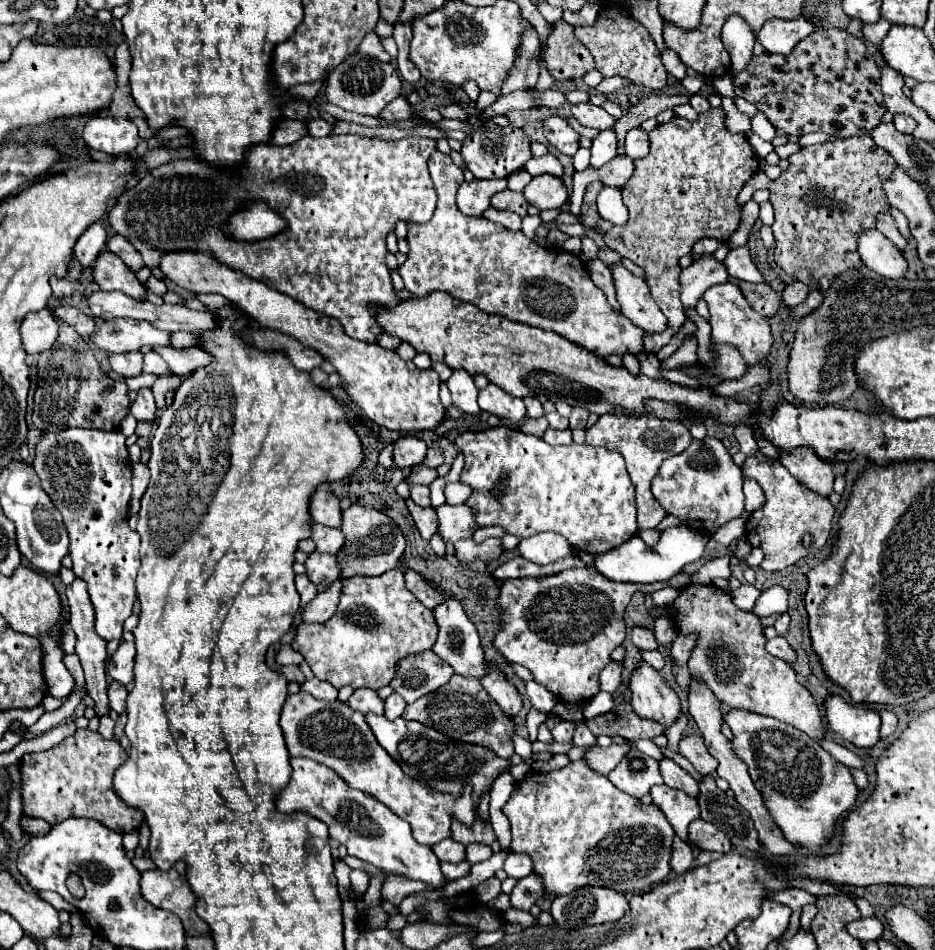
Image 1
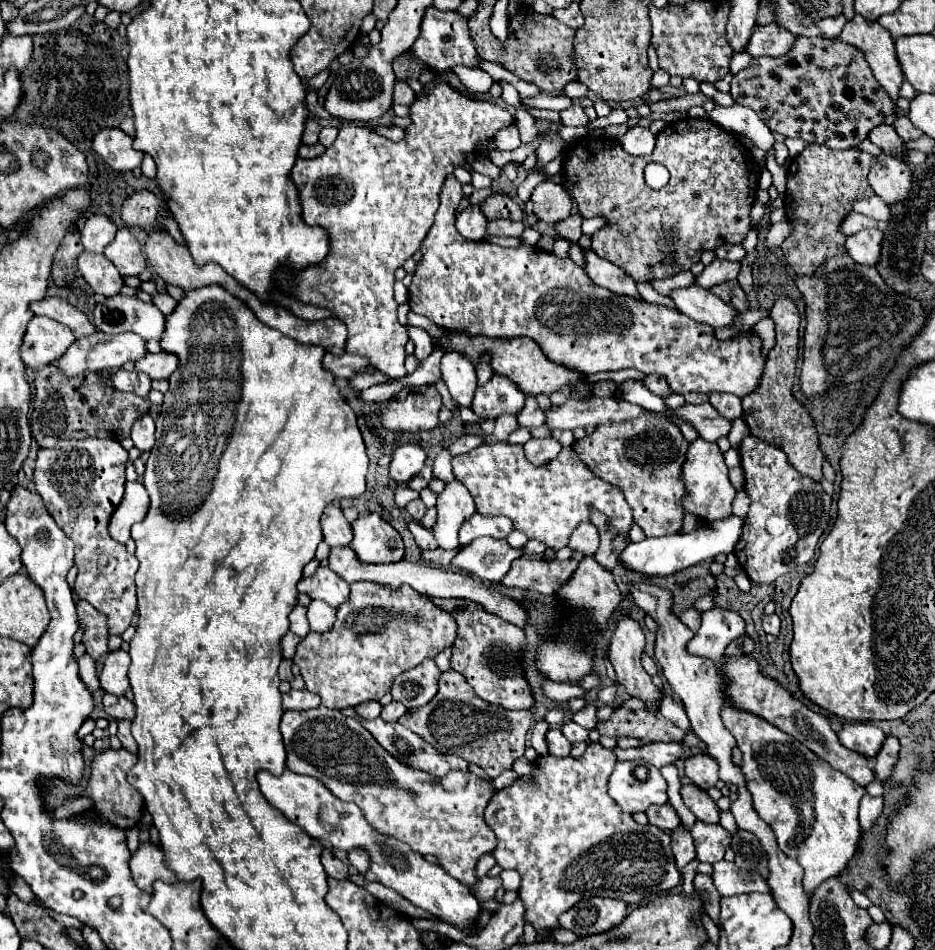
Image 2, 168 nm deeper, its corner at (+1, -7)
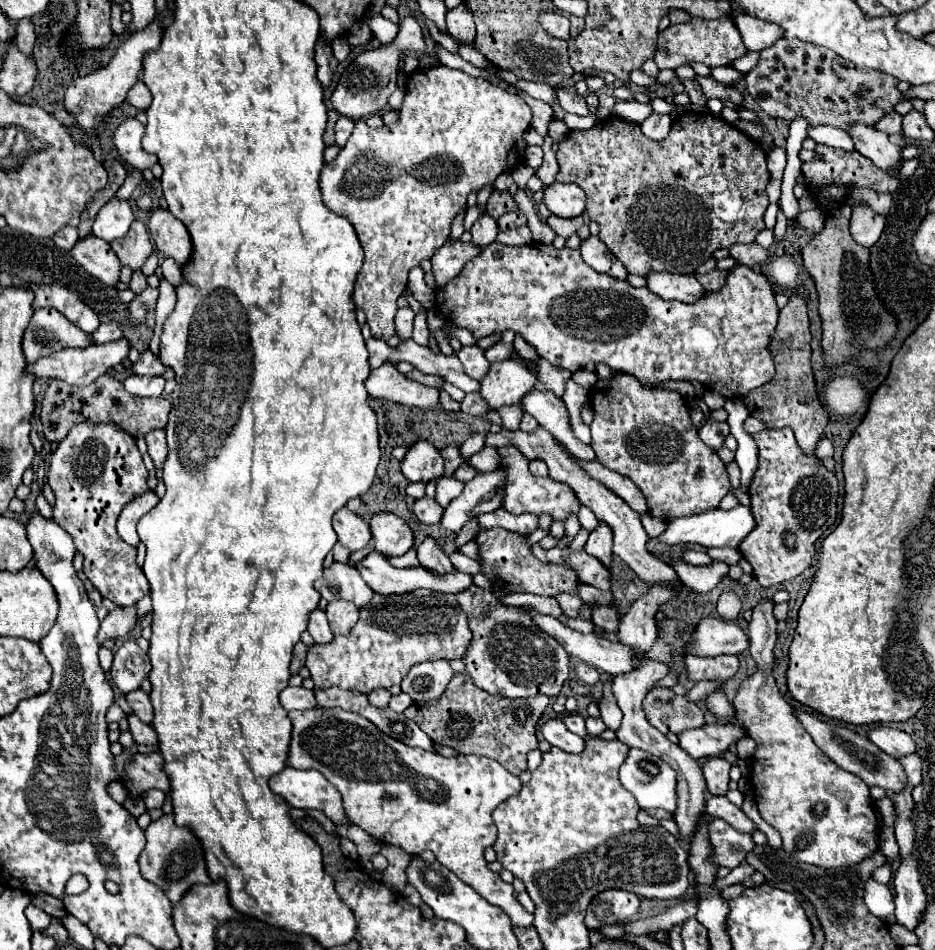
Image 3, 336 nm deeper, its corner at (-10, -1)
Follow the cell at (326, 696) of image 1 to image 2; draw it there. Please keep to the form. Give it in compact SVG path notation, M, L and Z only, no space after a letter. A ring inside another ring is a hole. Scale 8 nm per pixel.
M291 690L287 694L281 694L281 698L283 710L311 710L321 704L321 698L307 690Z

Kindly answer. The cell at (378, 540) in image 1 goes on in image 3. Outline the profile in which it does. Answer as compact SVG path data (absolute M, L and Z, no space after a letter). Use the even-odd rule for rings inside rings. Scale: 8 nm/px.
M392 512L374 514L370 520L374 550L384 556L402 556L414 546L412 528Z

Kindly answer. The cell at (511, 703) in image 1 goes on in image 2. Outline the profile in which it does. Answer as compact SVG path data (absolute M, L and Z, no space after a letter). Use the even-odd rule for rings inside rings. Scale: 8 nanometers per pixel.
M431 598L441 610L449 612L457 622L457 638L453 644L453 656L451 656L451 668L457 670L475 690L479 698L483 698L489 704L497 704L509 710L519 708L533 708L535 698L533 690L525 678L523 666L521 666L521 654L527 648L527 636L521 628L507 624L505 620L489 614L483 610L481 604L471 600L443 600L443 598Z

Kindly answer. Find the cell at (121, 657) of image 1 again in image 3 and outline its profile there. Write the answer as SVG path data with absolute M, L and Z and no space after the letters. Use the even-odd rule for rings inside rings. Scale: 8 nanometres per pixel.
M124 640L114 652L114 664L110 670L112 682L124 692L138 690L142 680L150 674L150 658L138 648L134 640Z

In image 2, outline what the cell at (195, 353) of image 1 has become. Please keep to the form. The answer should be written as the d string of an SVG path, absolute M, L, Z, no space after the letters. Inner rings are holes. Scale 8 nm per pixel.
M167 352L159 354L145 354L145 358L139 358L135 362L137 372L145 372L151 378L169 378L177 368L177 358Z

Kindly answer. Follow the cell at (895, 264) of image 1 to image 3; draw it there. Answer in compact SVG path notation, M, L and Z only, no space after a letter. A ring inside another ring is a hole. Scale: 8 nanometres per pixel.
M860 206L852 210L850 220L850 234L860 246L874 246L884 230L884 216L874 214L868 206Z

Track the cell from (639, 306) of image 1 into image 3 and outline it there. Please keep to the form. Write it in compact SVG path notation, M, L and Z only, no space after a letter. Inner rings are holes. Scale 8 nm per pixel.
M590 236L588 240L584 240L580 246L580 254L582 254L584 262L588 266L592 266L596 272L608 274L618 280L628 278L628 270L624 268L624 264L612 252L608 252L606 244L598 236Z

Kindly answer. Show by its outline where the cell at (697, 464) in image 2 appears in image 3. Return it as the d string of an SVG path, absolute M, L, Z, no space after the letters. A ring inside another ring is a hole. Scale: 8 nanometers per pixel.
M710 420L710 422L704 424L704 428L698 434L700 434L704 444L708 444L712 450L718 450L720 446L724 446L724 440L726 440L728 432L730 432L728 422L714 422L714 420Z

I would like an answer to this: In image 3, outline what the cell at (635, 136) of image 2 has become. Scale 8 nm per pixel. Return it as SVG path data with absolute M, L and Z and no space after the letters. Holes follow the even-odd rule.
M650 114L642 124L642 134L648 136L650 140L664 140L670 132L672 118L668 114Z

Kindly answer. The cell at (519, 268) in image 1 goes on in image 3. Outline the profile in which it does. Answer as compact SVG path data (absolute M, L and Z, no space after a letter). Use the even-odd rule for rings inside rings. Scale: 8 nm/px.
M492 242L490 246L486 246L486 250L482 250L474 260L466 262L464 268L460 270L460 274L456 278L452 278L446 286L436 290L436 302L434 302L434 310L438 310L448 322L466 328L474 334L474 338L484 338L484 336L492 336L492 334L502 334L506 330L512 330L516 334L520 334L526 342L530 342L542 358L546 358L550 364L554 366L562 366L568 368L570 372L578 372L582 368L586 368L588 362L604 362L610 368L618 370L618 372L626 372L636 376L642 384L646 386L656 386L660 380L688 380L688 382L702 382L706 388L722 392L726 398L744 398L750 390L766 384L768 380L774 378L774 360L772 360L772 334L776 332L778 326L778 306L774 302L774 290L768 282L768 278L760 272L754 272L752 268L744 268L744 266L734 266L726 278L726 286L718 292L710 292L710 296L704 296L704 300L698 300L696 304L684 304L678 300L662 300L660 296L656 296L654 292L650 292L648 288L634 288L628 282L616 280L608 274L600 274L594 268L590 268L588 264L584 264L580 250L572 250L572 248L554 248L554 244L540 244L536 242L534 246L506 246L500 242Z

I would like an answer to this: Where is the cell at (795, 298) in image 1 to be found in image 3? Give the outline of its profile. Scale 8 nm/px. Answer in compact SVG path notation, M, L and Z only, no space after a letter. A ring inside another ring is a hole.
M790 296L788 304L780 310L780 322L772 342L776 374L768 384L752 390L746 396L746 408L750 410L750 414L762 420L766 428L790 426L794 430L798 446L806 456L814 456L816 444L824 438L824 428L828 424L828 412L818 400L816 382L812 376L810 340L812 336L810 336L806 302L800 296Z

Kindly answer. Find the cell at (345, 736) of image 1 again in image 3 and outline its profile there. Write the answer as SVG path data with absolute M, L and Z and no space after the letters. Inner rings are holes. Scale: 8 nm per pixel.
M342 708L292 710L288 716L294 726L288 764L302 770L312 768L324 774L324 778L330 780L342 794L344 808L348 810L348 816L352 816L352 822L356 826L360 826L378 842L400 846L408 854L432 850L442 866L454 872L462 882L470 884L484 900L500 906L510 916L514 926L532 926L532 914L526 912L516 900L512 884L506 884L496 872L488 870L488 862L484 858L484 850L496 842L498 834L492 822L492 812L508 796L520 792L522 782L518 776L510 774L504 766L490 758L474 754L444 758L422 748L406 746L380 732L370 720Z

